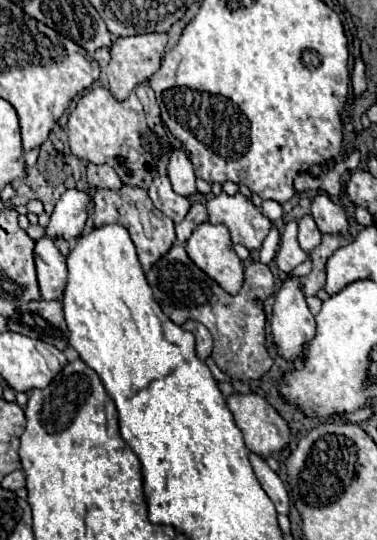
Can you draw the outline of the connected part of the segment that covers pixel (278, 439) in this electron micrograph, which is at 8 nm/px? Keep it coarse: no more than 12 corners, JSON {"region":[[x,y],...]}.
{"region":[[262,396],[226,404],[250,452],[266,458],[290,442],[286,420]]}

